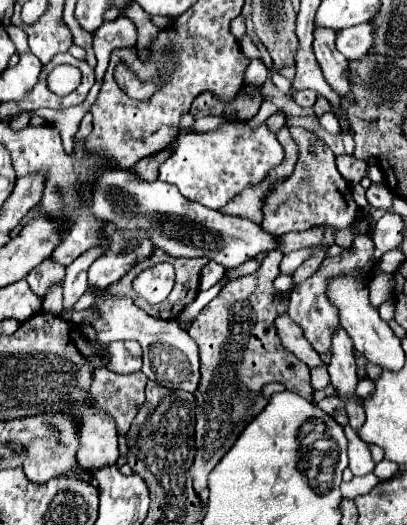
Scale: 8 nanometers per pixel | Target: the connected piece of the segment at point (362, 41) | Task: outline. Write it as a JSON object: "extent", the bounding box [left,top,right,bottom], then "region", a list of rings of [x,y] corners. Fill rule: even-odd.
{"extent":[335,22,375,60],"region":[[[367,22],[351,26],[347,30],[339,30],[335,44],[345,58],[349,60],[363,58],[363,54],[367,54],[375,46],[375,24]]]}

